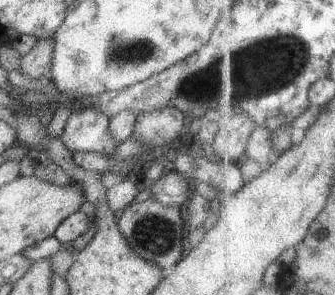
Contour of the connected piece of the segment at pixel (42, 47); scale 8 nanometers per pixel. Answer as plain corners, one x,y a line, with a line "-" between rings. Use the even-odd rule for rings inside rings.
38,38
35,46
25,56
21,56
19,73
31,79
48,76
52,66
54,38

